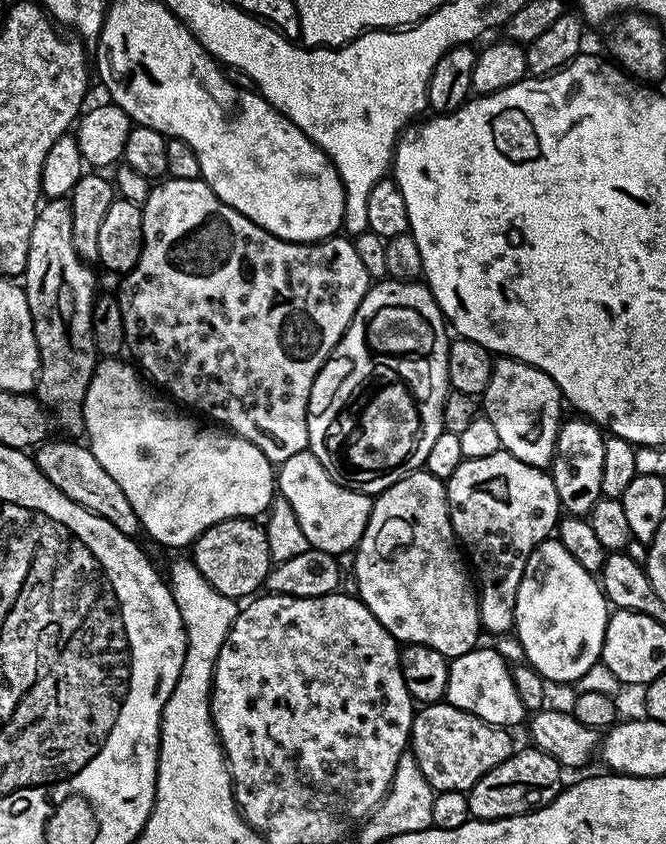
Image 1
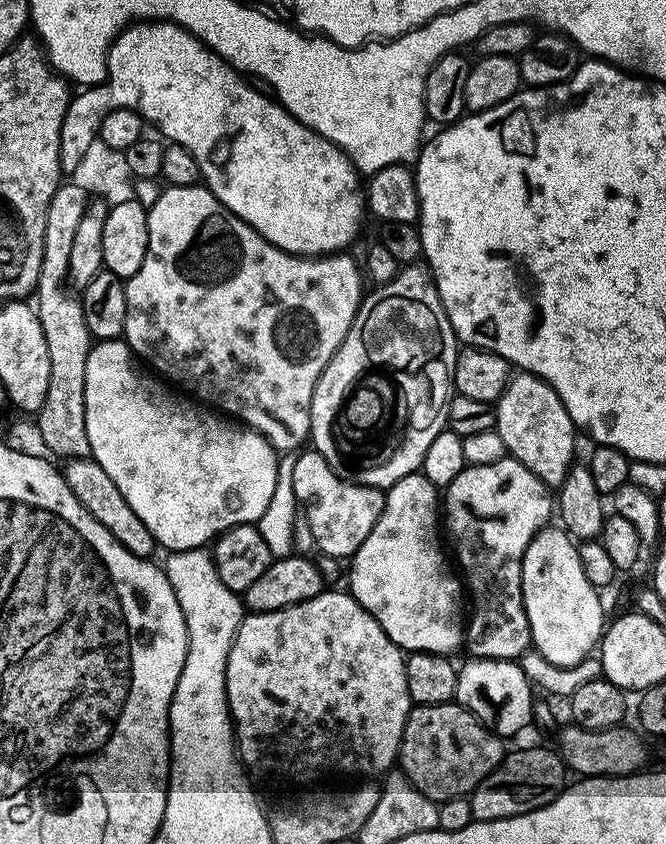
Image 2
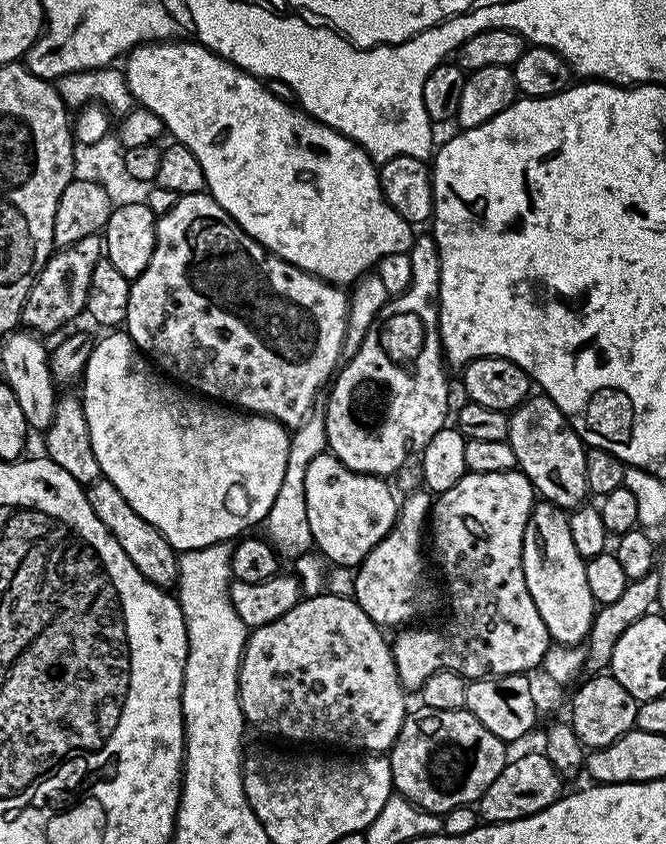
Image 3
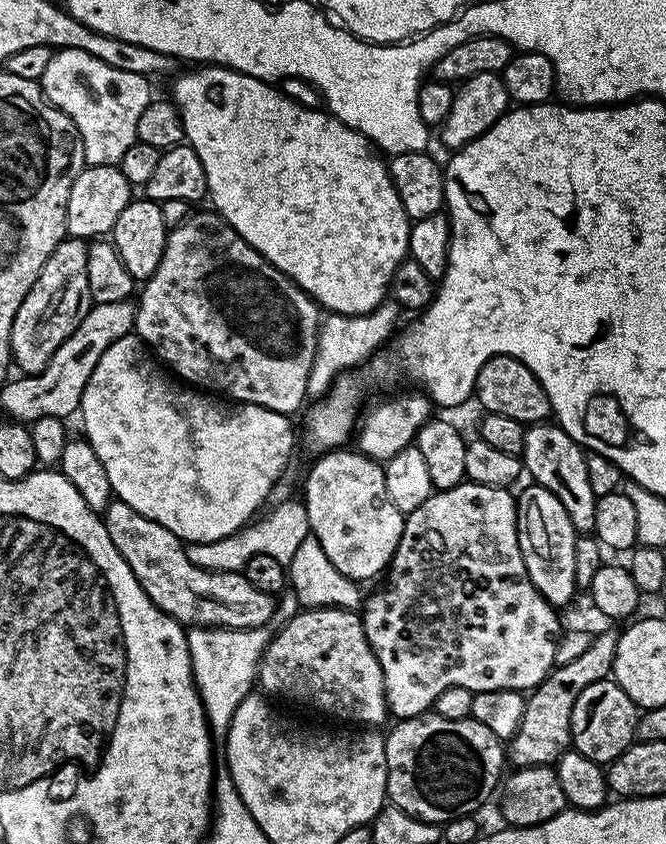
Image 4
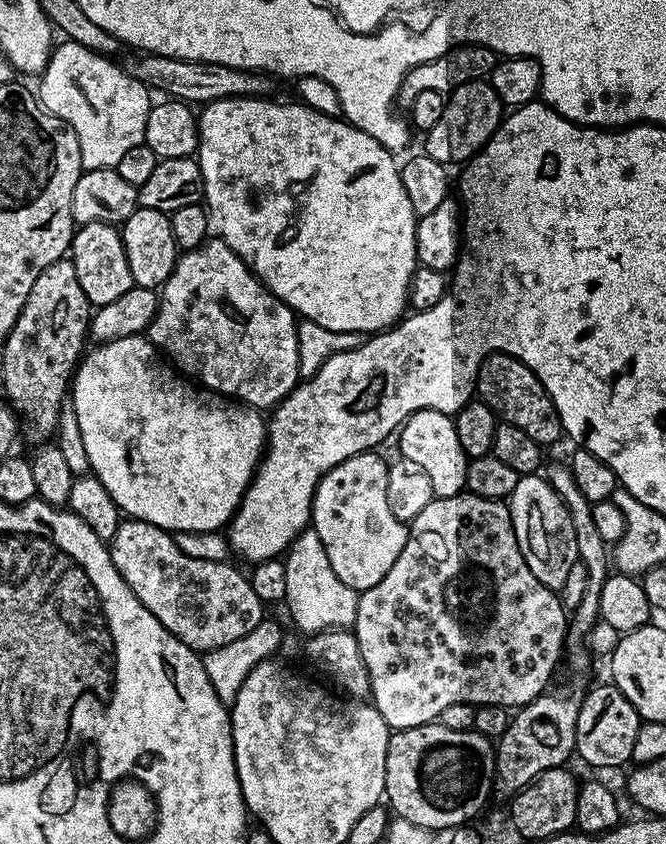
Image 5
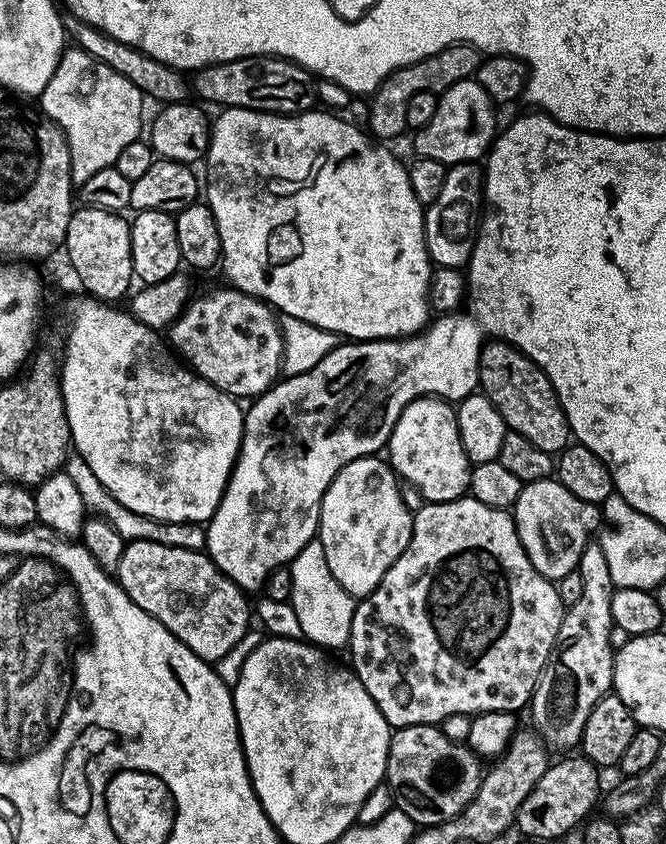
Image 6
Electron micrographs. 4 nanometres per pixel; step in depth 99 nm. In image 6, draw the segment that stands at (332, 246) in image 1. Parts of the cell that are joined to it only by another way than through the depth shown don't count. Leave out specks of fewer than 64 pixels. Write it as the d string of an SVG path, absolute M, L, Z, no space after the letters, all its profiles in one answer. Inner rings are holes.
M231 286L223 287L202 293L197 300L189 299L180 317L167 329L166 340L187 367L227 396L255 398L271 388L281 375L281 321L256 296Z

